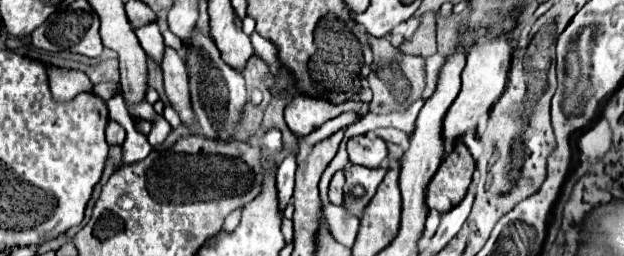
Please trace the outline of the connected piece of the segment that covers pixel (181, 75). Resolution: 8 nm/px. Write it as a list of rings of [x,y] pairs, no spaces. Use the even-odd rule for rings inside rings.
[[[166,47],[166,57],[162,63],[164,71],[164,89],[170,105],[180,115],[182,125],[194,127],[194,111],[190,105],[190,89],[188,89],[188,71],[184,59],[170,47]]]

